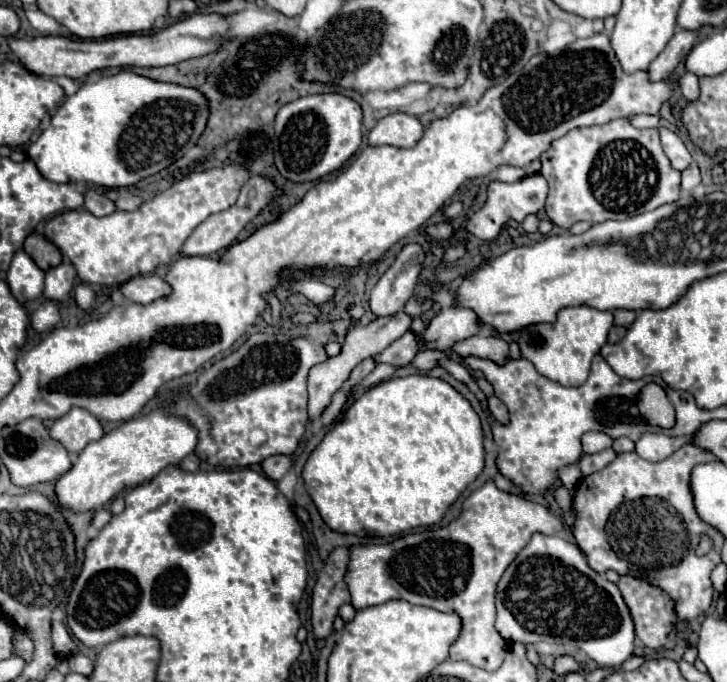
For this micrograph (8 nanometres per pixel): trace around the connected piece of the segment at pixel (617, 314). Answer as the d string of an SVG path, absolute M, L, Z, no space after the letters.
M618 309L618 311L614 311L614 323L616 325L620 325L620 327L630 327L632 323L634 323L634 319L636 319L636 311L626 311L626 309Z

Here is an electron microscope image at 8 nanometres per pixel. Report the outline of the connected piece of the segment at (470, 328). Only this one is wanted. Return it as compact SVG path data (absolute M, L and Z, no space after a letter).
M450 307L442 309L428 325L424 333L424 345L428 349L440 349L448 351L454 343L468 339L472 335L478 335L482 329L480 319L476 319L476 313L466 307Z

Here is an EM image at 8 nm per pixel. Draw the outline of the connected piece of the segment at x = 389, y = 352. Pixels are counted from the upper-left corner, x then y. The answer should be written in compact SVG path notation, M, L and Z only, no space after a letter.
M412 331L404 333L400 339L396 339L396 343L388 345L380 355L378 355L378 363L390 363L390 365L408 365L414 355L418 353L420 345L418 339Z

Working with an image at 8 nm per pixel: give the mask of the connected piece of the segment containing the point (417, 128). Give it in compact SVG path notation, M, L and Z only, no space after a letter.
M392 113L380 119L368 135L370 145L392 145L392 147L414 147L422 137L424 127L420 121L406 113Z

